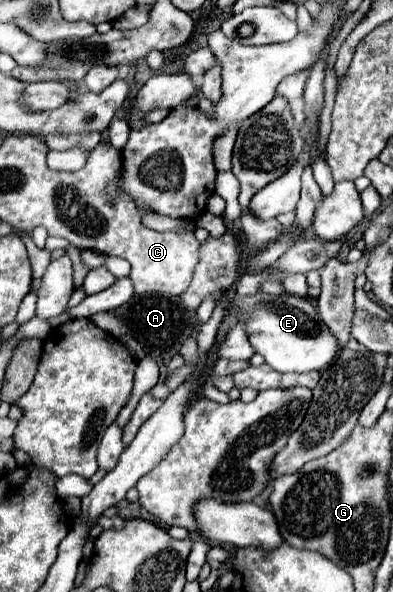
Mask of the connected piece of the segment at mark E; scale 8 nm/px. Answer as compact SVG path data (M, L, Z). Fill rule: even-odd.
M270 294L256 296L230 296L230 306L236 306L244 316L246 332L256 352L260 352L268 366L276 372L312 372L326 370L338 356L338 340L330 334L330 328L318 316L310 298L298 298L284 294L282 298Z

